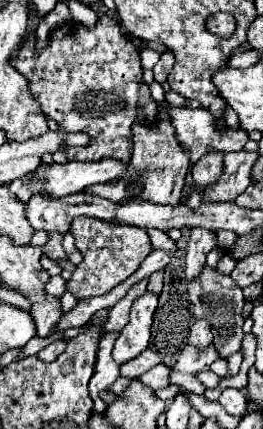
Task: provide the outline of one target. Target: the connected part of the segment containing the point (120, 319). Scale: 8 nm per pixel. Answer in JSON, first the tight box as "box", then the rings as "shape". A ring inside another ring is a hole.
{"box":[104,279,148,332],"shape":[[[148,279],[136,283],[134,287],[130,287],[130,291],[126,293],[126,296],[112,307],[104,325],[105,332],[120,332],[127,325],[131,306],[140,295],[144,295],[146,285],[148,285]]]}

